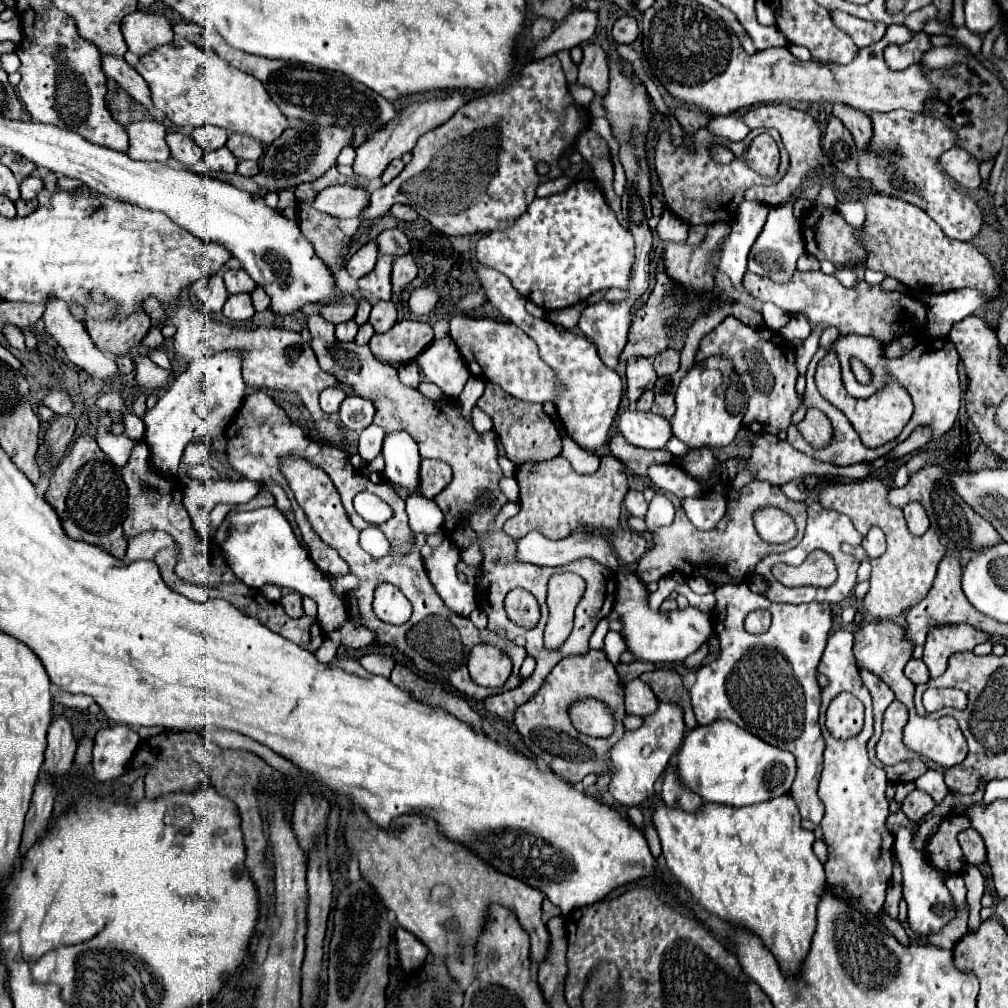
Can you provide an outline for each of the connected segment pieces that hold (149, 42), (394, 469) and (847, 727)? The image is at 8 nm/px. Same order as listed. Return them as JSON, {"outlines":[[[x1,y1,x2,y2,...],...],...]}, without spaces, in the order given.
{"outlines":[[[136,10,122,20,122,34,128,50,138,58,148,54,156,46,172,42,174,38,172,24,164,16,142,10]],[[388,432,382,446,382,456,386,462,384,476,400,486,406,488,418,488,418,466,420,466,420,454,418,446,408,436,408,432]],[[850,694,836,696,826,712,826,728,836,740,848,740,862,728,864,706]]]}

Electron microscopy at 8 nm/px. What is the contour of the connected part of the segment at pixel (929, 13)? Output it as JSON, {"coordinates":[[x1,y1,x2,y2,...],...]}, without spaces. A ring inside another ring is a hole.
{"coordinates":[[930,4,910,14,904,21,904,25,914,32,919,32,922,31,922,28,927,21,936,20,937,17,937,8,933,4]]}

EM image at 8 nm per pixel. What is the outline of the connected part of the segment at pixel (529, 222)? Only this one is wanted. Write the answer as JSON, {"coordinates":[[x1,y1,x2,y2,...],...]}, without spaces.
{"coordinates":[[594,180,572,182,566,192,534,198,514,226,478,240,480,264,506,274,516,290,546,310,562,310,608,288,628,288,634,264,634,238,616,220]]}

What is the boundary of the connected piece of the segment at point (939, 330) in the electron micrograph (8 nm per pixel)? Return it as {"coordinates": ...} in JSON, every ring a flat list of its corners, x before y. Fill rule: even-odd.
{"coordinates":[[972,288,922,296,920,300,928,304,926,332,936,338,946,338,954,322,960,322,976,310,986,308,986,302,980,298,980,292]]}

